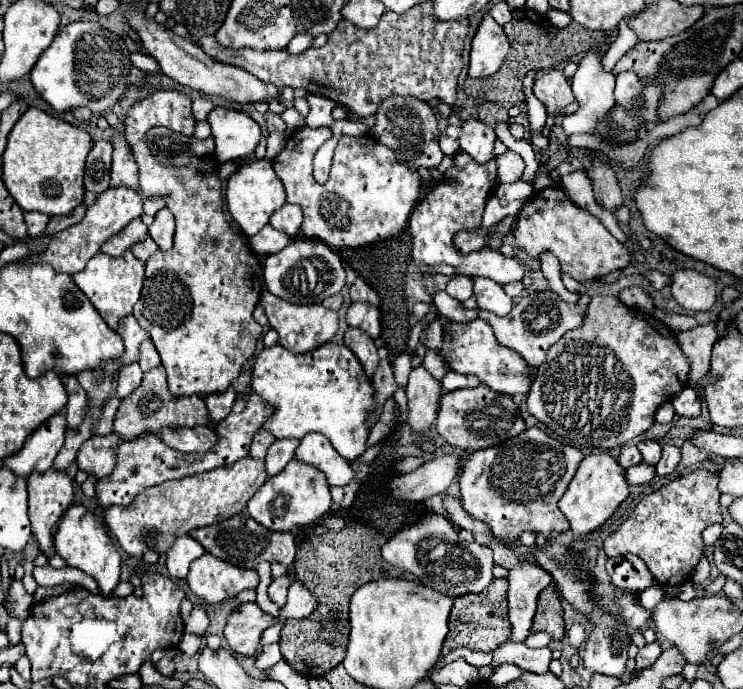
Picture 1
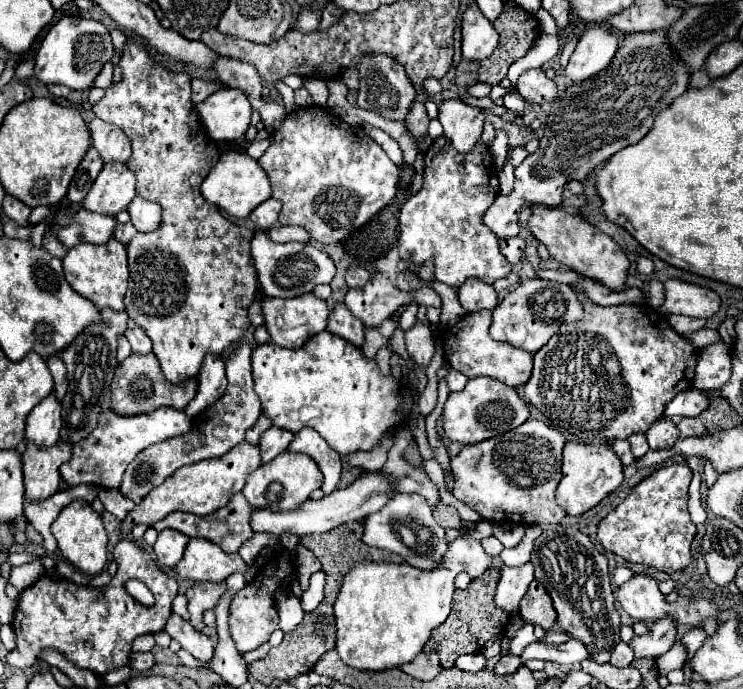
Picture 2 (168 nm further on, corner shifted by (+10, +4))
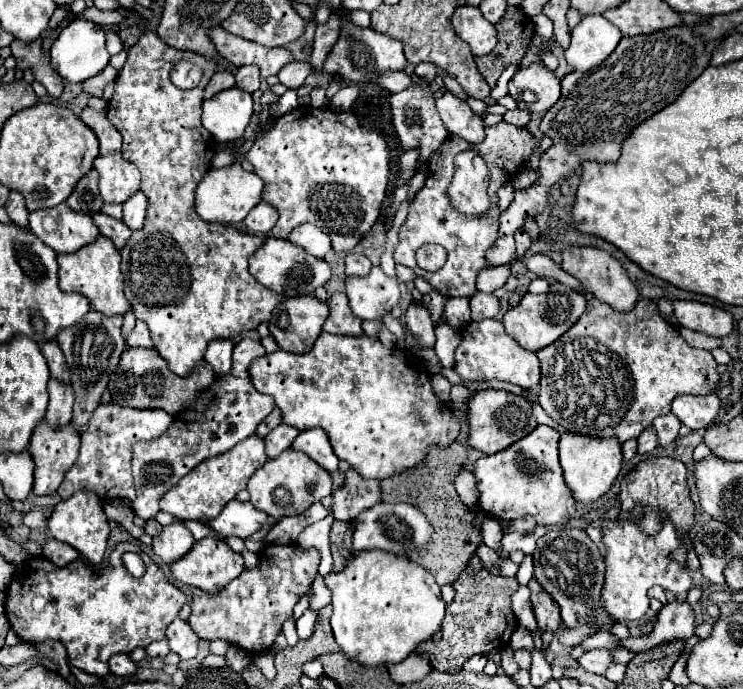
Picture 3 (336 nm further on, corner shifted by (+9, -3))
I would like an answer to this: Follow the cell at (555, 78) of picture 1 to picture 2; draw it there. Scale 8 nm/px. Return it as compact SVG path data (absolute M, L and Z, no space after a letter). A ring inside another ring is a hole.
M542 69L524 71L516 81L516 89L532 105L544 105L558 97L556 83L548 79Z

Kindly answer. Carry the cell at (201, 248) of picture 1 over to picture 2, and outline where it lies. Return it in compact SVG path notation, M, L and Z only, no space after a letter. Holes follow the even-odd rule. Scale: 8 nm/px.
M128 39L120 59L122 81L106 89L106 95L92 105L92 111L102 121L118 125L126 137L132 141L132 155L128 159L128 167L136 173L136 193L144 199L152 199L162 207L162 223L158 231L138 233L128 245L128 291L124 297L128 317L146 329L154 343L154 355L160 361L162 373L170 383L182 383L198 375L204 355L216 353L222 355L224 349L238 341L248 325L248 303L258 297L258 277L252 267L250 257L250 241L254 237L254 229L248 225L232 223L222 217L216 205L206 203L200 193L200 183L216 165L220 157L218 143L206 133L200 123L198 109L194 107L190 95L190 75L174 73L164 69L158 61L154 61L144 47L144 43Z

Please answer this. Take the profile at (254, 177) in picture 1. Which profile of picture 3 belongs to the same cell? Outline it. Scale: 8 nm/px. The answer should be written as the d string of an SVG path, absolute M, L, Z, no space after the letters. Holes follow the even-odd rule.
M231 164L225 168L211 168L203 180L197 184L195 194L195 210L197 214L207 222L223 222L223 224L235 224L245 220L249 210L261 202L263 194L263 182L257 174L247 172L241 168L241 164Z

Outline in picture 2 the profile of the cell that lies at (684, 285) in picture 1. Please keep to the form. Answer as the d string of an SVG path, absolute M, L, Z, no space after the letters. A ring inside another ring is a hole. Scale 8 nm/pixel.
M668 279L664 283L666 301L662 305L664 315L688 315L698 319L710 319L720 309L720 297L706 289L692 283L684 283L678 279Z

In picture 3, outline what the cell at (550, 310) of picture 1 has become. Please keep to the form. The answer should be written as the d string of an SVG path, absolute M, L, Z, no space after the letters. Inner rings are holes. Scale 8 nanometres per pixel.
M537 277L531 282L529 292L523 298L521 296L509 298L509 306L515 306L515 304L517 306L509 308L505 312L503 326L505 326L505 332L509 332L511 338L515 338L521 348L525 348L529 352L537 352L537 350L553 344L561 334L565 334L581 318L581 314L585 312L585 302L587 300L583 294L579 294L559 282L551 282L551 288L549 288L549 282L545 278ZM541 292L545 292L545 294L541 294Z

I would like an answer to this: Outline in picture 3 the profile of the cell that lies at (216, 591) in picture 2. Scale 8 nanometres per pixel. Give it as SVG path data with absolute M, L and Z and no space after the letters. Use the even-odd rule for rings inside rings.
M297 544L265 546L259 554L257 568L241 572L221 592L209 594L199 588L191 590L191 628L201 640L225 640L247 652L269 650L283 622L293 616L293 606L317 576L319 560L321 556L315 548L301 550Z

